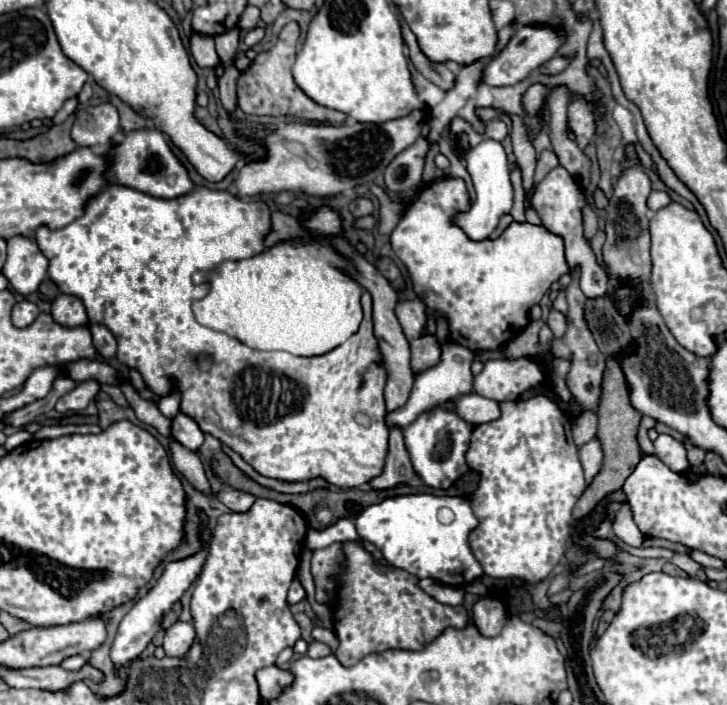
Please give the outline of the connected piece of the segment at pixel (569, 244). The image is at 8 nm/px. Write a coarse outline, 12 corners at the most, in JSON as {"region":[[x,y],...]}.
{"region":[[558,165],[536,183],[530,205],[564,239],[570,275],[588,299],[610,277],[584,237],[584,189]]}

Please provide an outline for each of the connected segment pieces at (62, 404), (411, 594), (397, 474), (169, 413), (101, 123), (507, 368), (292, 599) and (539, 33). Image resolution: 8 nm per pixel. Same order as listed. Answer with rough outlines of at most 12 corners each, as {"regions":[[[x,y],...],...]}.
{"regions":[[[96,381],[66,393],[56,411],[82,411],[98,393]],[[360,541],[334,577],[334,655],[346,667],[420,651],[462,605],[438,603]],[[390,429],[390,451],[372,489],[408,483],[416,473],[400,429]],[[176,381],[168,395],[156,401],[160,413],[168,419],[180,413],[180,391]],[[110,103],[80,107],[78,147],[108,147],[120,131]],[[528,357],[490,359],[474,393],[512,401],[542,381]],[[298,579],[290,585],[288,605],[300,603],[306,597]],[[518,27],[484,67],[484,83],[526,79],[560,47],[560,31]]]}

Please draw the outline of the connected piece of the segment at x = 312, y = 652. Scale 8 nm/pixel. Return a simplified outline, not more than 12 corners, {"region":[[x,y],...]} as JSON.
{"region":[[320,641],[308,645],[308,655],[318,659],[330,655],[330,647]]}

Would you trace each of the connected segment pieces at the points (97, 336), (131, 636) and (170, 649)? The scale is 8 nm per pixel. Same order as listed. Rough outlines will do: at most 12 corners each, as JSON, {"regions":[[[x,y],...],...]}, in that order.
{"regions":[[[90,325],[92,343],[102,359],[116,355],[114,335],[100,325]],[[206,549],[166,563],[126,613],[110,659],[128,669],[196,581]],[[174,623],[166,629],[164,651],[182,657],[194,641],[192,623]]]}

